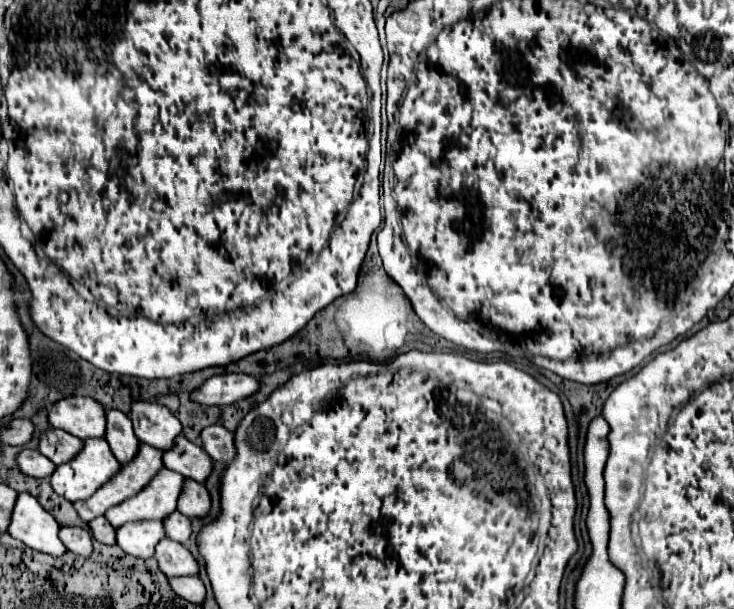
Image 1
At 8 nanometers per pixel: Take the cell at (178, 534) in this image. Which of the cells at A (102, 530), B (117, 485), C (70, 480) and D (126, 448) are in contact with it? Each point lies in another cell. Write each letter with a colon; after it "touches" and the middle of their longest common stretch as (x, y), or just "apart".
A: apart
B: apart
C: apart
D: apart

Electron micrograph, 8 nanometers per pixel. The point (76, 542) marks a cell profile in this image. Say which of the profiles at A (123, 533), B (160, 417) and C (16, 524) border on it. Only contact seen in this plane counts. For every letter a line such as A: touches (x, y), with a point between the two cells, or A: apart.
A: apart
B: apart
C: touches (61, 540)

